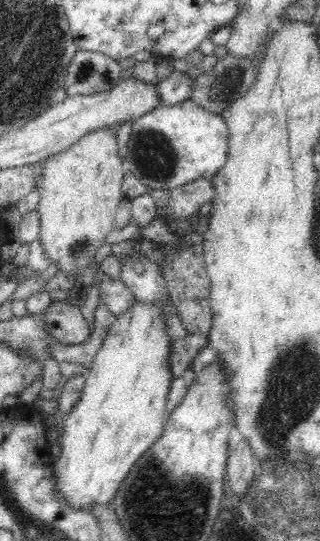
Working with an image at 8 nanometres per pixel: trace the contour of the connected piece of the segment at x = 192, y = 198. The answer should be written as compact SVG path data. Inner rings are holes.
M206 178L193 179L189 183L172 190L167 211L175 218L187 218L214 198L213 180Z

